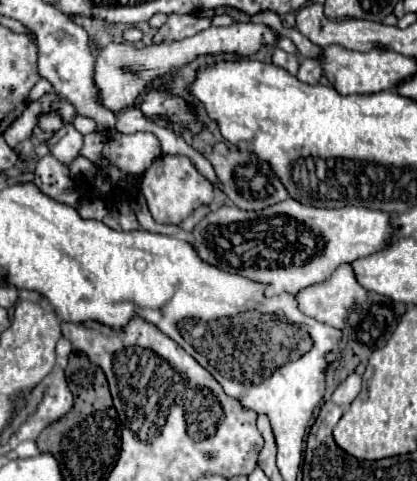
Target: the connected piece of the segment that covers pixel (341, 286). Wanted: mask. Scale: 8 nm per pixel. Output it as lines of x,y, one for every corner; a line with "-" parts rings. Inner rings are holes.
341,265
325,283
305,287
305,291
297,291
293,297
305,315
335,329
343,329
349,309
357,305
359,297
367,297
367,291
357,283
353,269

